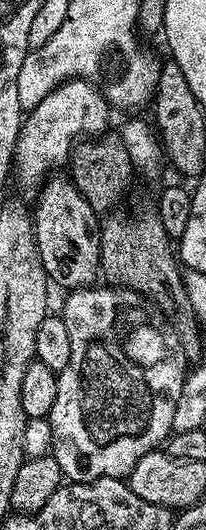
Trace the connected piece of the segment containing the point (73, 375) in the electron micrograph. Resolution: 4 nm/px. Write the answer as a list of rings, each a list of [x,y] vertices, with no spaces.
[[[82,286],[70,291],[66,295],[69,297],[65,300],[65,309],[60,309],[59,312],[61,319],[64,320],[67,326],[67,334],[71,334],[71,362],[67,362],[67,366],[62,372],[57,373],[55,406],[51,406],[47,419],[51,426],[51,438],[53,439],[51,454],[59,462],[62,477],[74,484],[89,484],[93,480],[102,480],[108,476],[116,476],[118,478],[128,477],[129,472],[139,462],[139,458],[143,458],[148,452],[160,449],[171,435],[175,406],[179,402],[179,394],[183,390],[187,375],[186,369],[181,369],[173,361],[173,356],[169,353],[169,348],[165,345],[165,340],[161,337],[159,329],[152,328],[151,325],[137,320],[136,314],[129,312],[129,304],[124,300],[124,298],[126,299],[124,295],[118,294],[116,291],[110,290],[105,286],[100,286],[101,288],[97,287]]]

